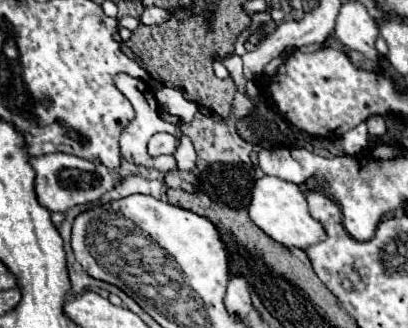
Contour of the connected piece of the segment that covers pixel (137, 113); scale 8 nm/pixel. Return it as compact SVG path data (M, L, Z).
M120 73L114 77L114 85L118 87L118 91L130 101L130 105L134 107L134 119L128 123L128 127L124 127L122 135L120 135L120 153L122 157L128 161L128 163L134 163L134 165L144 165L144 167L154 167L158 171L170 171L176 167L176 161L170 157L170 155L160 155L156 159L150 159L150 155L146 153L146 145L148 145L148 139L154 135L154 133L160 133L160 131L178 131L176 125L164 121L158 113L158 103L156 103L156 97L154 97L154 91L142 81L142 79L136 79L136 77L130 77L126 73Z

